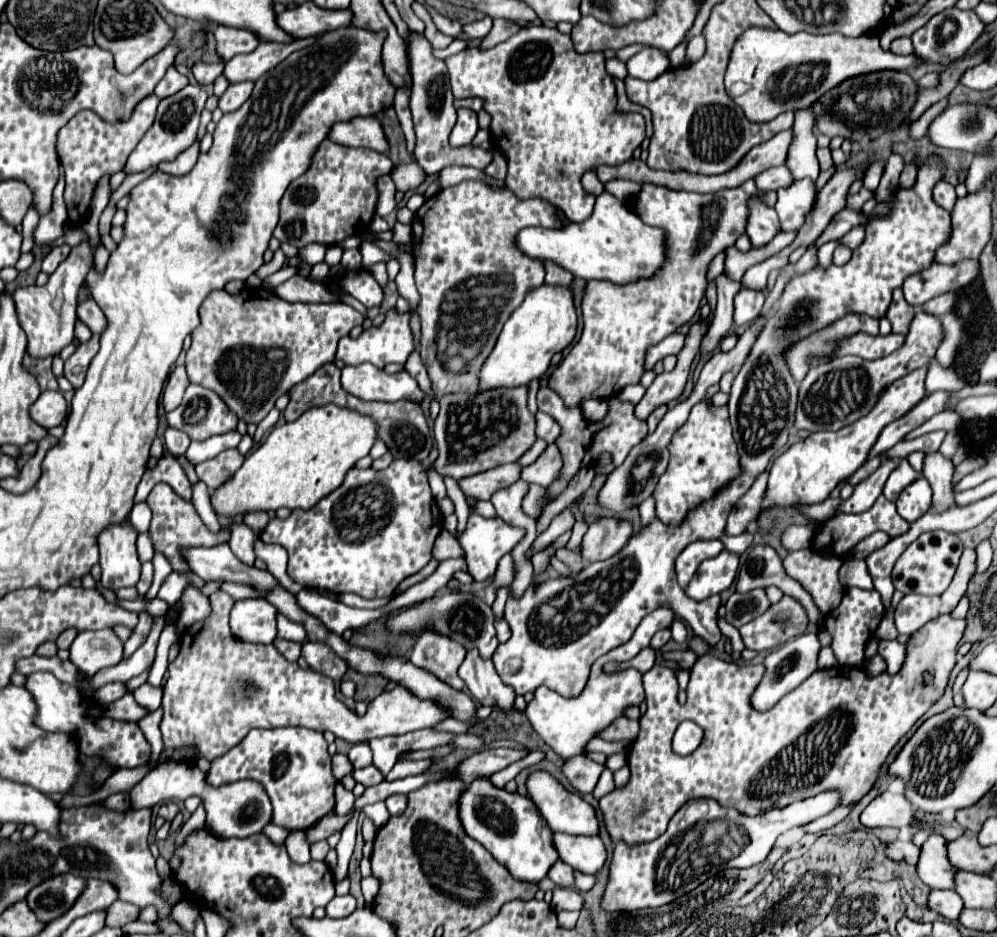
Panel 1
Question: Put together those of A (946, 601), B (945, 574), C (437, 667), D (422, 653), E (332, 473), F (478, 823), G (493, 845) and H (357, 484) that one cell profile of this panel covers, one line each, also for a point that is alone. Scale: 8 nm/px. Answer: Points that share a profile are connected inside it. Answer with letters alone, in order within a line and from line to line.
A
B
C D
E
F G
H

